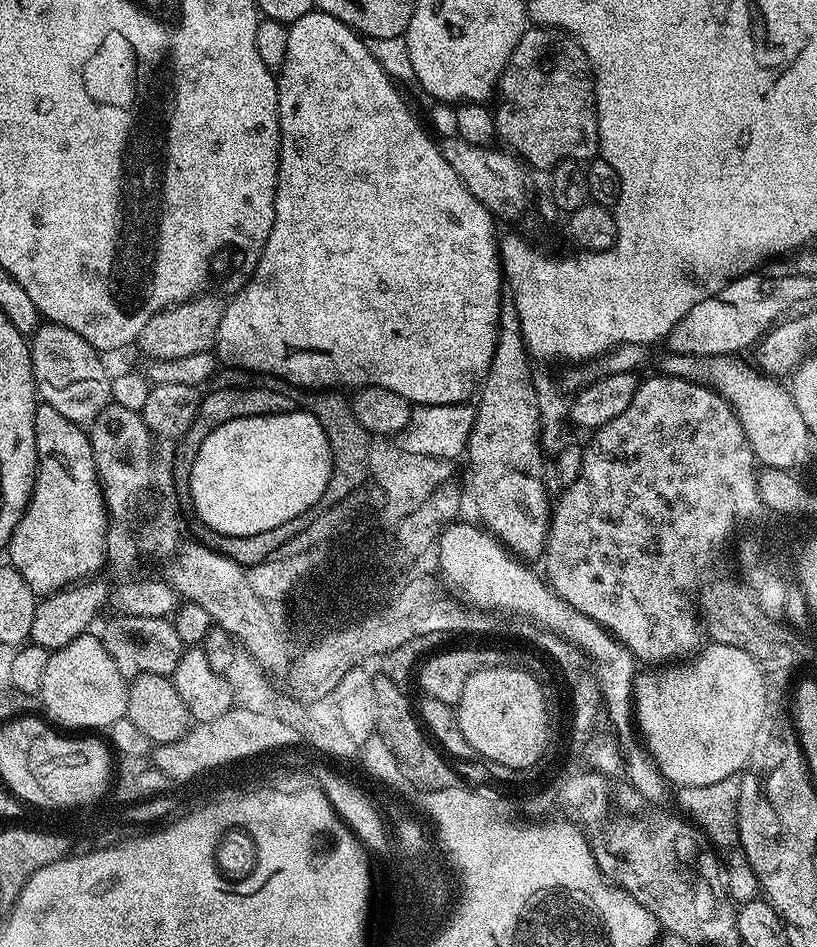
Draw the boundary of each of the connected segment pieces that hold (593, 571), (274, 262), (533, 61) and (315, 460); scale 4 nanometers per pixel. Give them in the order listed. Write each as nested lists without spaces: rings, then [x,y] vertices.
[[[653,374],[654,376],[650,377],[649,380],[645,379],[641,383],[640,388],[634,394],[634,398],[630,402],[630,406],[626,406],[626,410],[622,410],[622,414],[618,414],[618,418],[614,418],[610,422],[606,422],[601,426],[601,428],[595,429],[591,433],[592,441],[589,444],[585,443],[583,445],[584,457],[582,458],[582,470],[578,474],[578,478],[573,484],[567,485],[563,489],[564,493],[560,496],[560,501],[555,501],[554,507],[550,512],[550,523],[548,525],[548,542],[544,546],[544,554],[542,557],[542,563],[544,563],[544,568],[548,571],[548,576],[546,575],[547,583],[550,585],[552,591],[556,592],[562,597],[566,602],[570,602],[570,606],[574,606],[574,610],[578,610],[582,614],[586,614],[590,618],[594,618],[594,622],[598,622],[601,626],[608,629],[616,639],[621,640],[622,643],[631,648],[633,653],[637,657],[643,658],[643,656],[672,656],[668,658],[680,658],[683,652],[691,653],[693,651],[692,643],[695,642],[696,636],[696,620],[697,617],[694,615],[694,604],[690,599],[689,593],[683,588],[680,589],[680,580],[681,584],[684,581],[687,581],[688,575],[690,574],[690,568],[695,563],[698,556],[703,552],[708,552],[712,549],[715,549],[718,544],[722,543],[728,535],[734,532],[734,529],[737,527],[737,517],[738,513],[747,508],[748,504],[752,500],[755,500],[758,496],[758,469],[757,461],[754,459],[753,450],[748,444],[748,440],[744,434],[743,426],[741,426],[739,419],[732,410],[732,407],[729,405],[724,396],[721,395],[719,391],[713,390],[711,392],[708,388],[703,388],[700,384],[695,384],[692,380],[683,380],[683,375],[663,375],[663,374]]]
[[[313,10],[307,12],[298,22],[294,22],[288,30],[286,42],[286,58],[278,69],[278,87],[280,89],[280,173],[276,176],[276,201],[274,202],[274,226],[270,230],[270,238],[260,255],[258,266],[245,279],[244,287],[235,293],[231,301],[225,303],[222,322],[218,326],[215,344],[328,344],[328,360],[360,360],[360,368],[364,372],[372,372],[375,380],[380,380],[378,387],[386,386],[394,390],[394,394],[402,394],[402,398],[416,399],[426,404],[463,404],[471,401],[477,395],[478,389],[484,383],[485,376],[490,370],[491,359],[494,358],[495,344],[499,337],[499,306],[502,273],[500,270],[500,249],[498,247],[498,231],[488,224],[490,213],[482,202],[473,199],[470,190],[462,182],[462,178],[454,172],[453,167],[440,153],[440,145],[428,137],[429,129],[416,121],[414,113],[408,109],[406,101],[400,97],[397,85],[391,76],[384,72],[382,66],[368,49],[367,43],[352,29],[348,28],[338,18],[330,14]]]
[[[528,27],[500,75],[498,96],[499,92],[500,105],[494,108],[496,135],[509,144],[507,147],[517,157],[525,156],[534,167],[552,170],[563,160],[588,162],[597,155],[600,135],[596,121],[596,81],[582,46],[567,32],[559,28]]]
[[[295,412],[278,414],[277,416],[238,418],[218,426],[201,444],[190,473],[189,494],[190,504],[192,504],[191,511],[203,524],[210,526],[210,530],[214,530],[223,536],[262,534],[262,530],[274,530],[274,526],[282,526],[282,522],[290,522],[290,518],[296,518],[301,506],[306,506],[314,498],[314,494],[318,494],[322,490],[324,480],[327,480],[327,475],[328,448],[325,447],[324,436],[321,435],[320,428],[317,428],[315,420],[309,419],[308,416],[298,416]]]

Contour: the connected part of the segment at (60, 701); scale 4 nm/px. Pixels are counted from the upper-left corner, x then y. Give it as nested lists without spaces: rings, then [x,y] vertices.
[[[85,634],[74,638],[74,642],[70,642],[66,646],[49,651],[46,671],[42,674],[42,704],[40,708],[49,721],[56,716],[56,722],[65,720],[65,724],[71,724],[74,730],[96,730],[92,728],[108,730],[114,722],[126,716],[128,684],[125,676],[118,670],[118,666],[114,666],[114,658],[110,658],[99,635]]]

